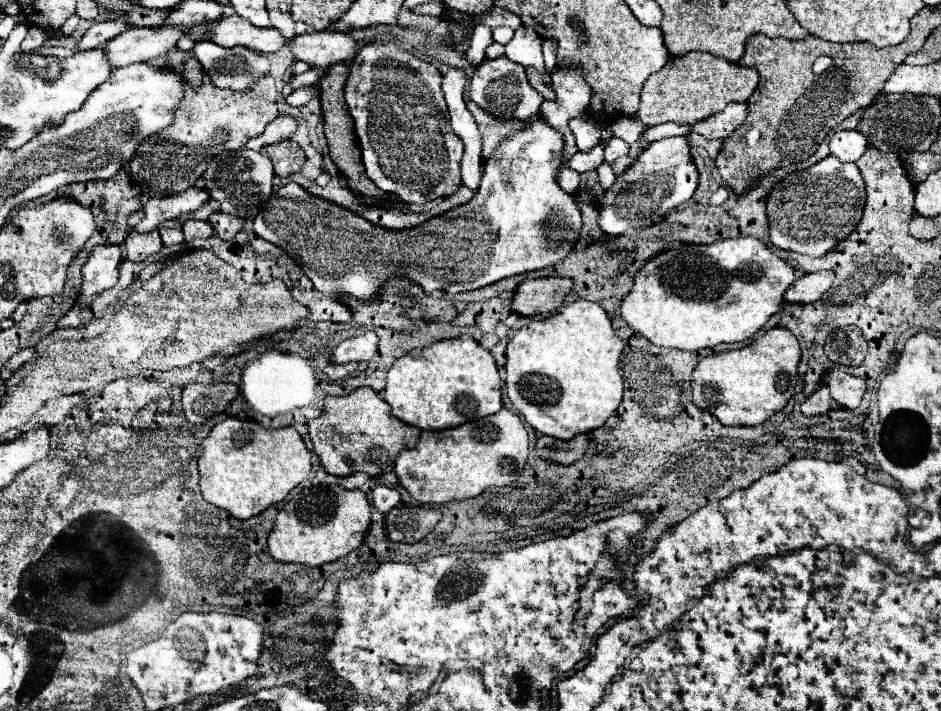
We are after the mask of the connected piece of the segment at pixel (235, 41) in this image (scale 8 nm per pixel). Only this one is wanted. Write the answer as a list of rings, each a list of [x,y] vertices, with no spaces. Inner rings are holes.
[[[228,14],[220,20],[202,24],[192,28],[192,38],[196,42],[200,42],[204,38],[204,32],[212,30],[214,32],[214,42],[224,46],[224,48],[232,48],[232,46],[246,46],[250,50],[255,49],[262,53],[273,53],[278,51],[286,40],[280,36],[278,30],[274,28],[256,28],[252,26],[248,20],[236,16],[236,14]]]

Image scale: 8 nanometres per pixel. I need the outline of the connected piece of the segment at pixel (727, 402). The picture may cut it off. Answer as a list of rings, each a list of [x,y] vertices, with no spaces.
[[[772,328],[750,346],[706,356],[692,372],[692,402],[714,414],[724,426],[758,426],[780,412],[798,382],[800,346],[786,328]]]

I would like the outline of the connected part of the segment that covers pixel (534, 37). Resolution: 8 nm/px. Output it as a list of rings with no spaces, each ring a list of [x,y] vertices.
[[[520,26],[514,32],[514,38],[506,44],[506,58],[518,62],[518,64],[530,64],[532,68],[540,70],[542,78],[550,82],[552,78],[544,70],[544,58],[542,53],[543,39],[532,28]]]

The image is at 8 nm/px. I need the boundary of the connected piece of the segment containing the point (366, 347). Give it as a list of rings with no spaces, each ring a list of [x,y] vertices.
[[[364,332],[360,336],[348,338],[340,342],[334,352],[332,352],[332,362],[334,364],[348,364],[348,362],[358,362],[358,360],[370,360],[376,354],[376,344],[378,336],[374,332]]]

